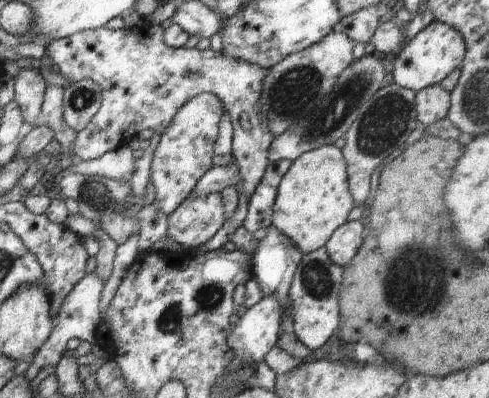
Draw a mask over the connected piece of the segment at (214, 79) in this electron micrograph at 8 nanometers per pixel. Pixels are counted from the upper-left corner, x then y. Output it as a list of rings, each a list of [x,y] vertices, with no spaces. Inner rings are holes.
[[[144,23],[132,30],[107,29],[99,27],[72,34],[59,40],[54,40],[47,47],[53,63],[59,68],[59,74],[67,82],[75,83],[83,79],[89,79],[98,84],[102,90],[102,101],[99,112],[92,118],[92,122],[77,133],[73,141],[71,152],[81,160],[95,160],[117,147],[125,146],[141,130],[151,129],[160,134],[169,128],[179,108],[193,100],[201,93],[211,93],[221,101],[224,112],[230,116],[232,124],[232,156],[239,166],[239,174],[243,180],[243,194],[249,198],[253,194],[253,188],[261,182],[265,168],[268,165],[268,150],[274,136],[267,128],[265,116],[259,112],[261,96],[261,83],[269,69],[259,68],[255,64],[249,64],[243,60],[235,60],[227,56],[223,51],[214,51],[211,48],[199,50],[195,48],[173,48],[164,43],[164,29],[161,25]]]

